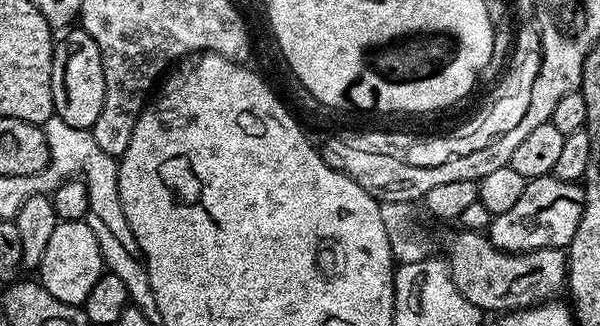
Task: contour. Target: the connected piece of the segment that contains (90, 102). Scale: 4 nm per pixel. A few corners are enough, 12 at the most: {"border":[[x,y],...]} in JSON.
{"border":[[68,29],[52,49],[55,118],[90,129],[102,113],[100,47]]}

